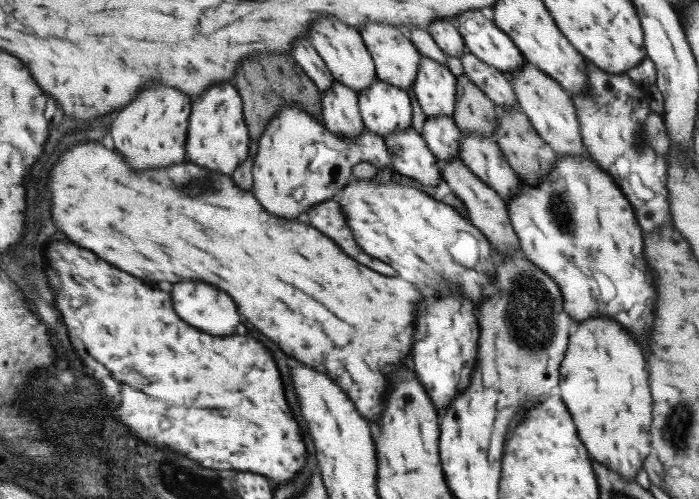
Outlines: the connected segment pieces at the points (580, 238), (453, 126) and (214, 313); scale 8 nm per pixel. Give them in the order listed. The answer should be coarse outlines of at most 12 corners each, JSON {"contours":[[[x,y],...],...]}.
{"contours":[[[589,152],[508,202],[579,323],[647,346],[643,231]],[[454,117],[425,118],[422,135],[441,164],[461,157]],[[175,284],[177,314],[209,334],[241,324],[235,300],[217,286]]]}

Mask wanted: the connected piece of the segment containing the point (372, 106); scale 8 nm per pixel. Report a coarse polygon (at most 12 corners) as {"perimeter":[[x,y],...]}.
{"perimeter":[[379,78],[359,94],[367,130],[412,127],[409,92]]}

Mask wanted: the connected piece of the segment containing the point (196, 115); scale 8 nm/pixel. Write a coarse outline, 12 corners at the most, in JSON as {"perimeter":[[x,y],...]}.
{"perimeter":[[240,90],[193,104],[188,160],[231,174],[249,158]]}

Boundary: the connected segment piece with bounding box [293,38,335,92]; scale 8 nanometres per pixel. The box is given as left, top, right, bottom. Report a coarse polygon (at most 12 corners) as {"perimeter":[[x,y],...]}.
{"perimeter":[[307,38],[293,44],[293,56],[321,92],[335,78]]}

